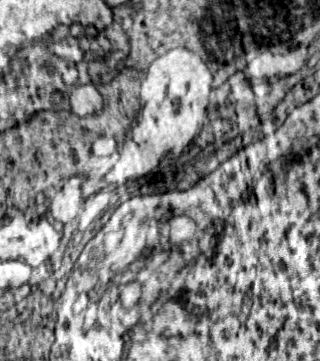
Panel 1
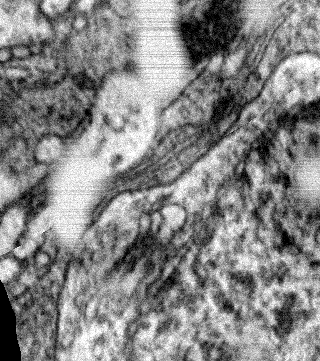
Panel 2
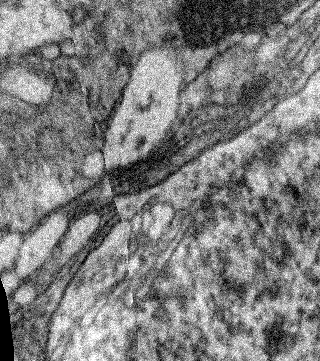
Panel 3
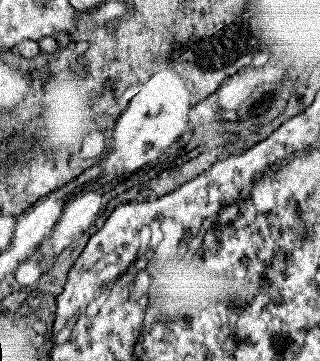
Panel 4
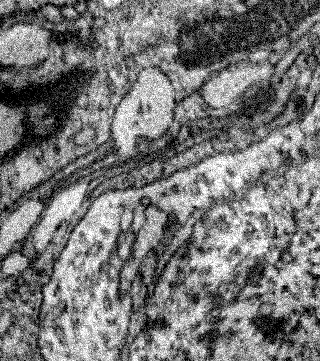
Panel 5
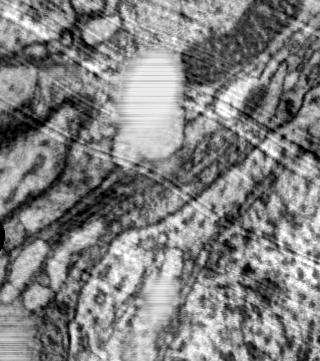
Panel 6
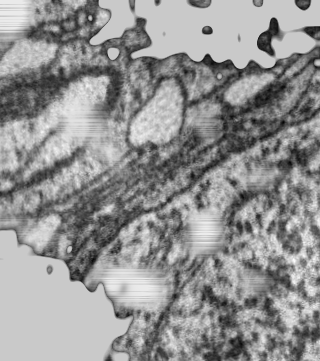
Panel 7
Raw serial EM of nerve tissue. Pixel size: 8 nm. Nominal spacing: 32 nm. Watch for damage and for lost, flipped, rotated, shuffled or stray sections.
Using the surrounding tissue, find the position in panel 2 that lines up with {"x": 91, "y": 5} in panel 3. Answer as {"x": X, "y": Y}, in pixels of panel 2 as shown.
{"x": 47, "y": 34}

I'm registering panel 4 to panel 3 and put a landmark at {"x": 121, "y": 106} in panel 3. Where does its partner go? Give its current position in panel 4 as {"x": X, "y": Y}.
{"x": 128, "y": 112}

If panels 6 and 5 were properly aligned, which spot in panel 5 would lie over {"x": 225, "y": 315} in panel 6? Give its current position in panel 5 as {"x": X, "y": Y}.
{"x": 189, "y": 309}

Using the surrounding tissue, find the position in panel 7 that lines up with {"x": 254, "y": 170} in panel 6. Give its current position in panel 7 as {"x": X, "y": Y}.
{"x": 263, "y": 156}

